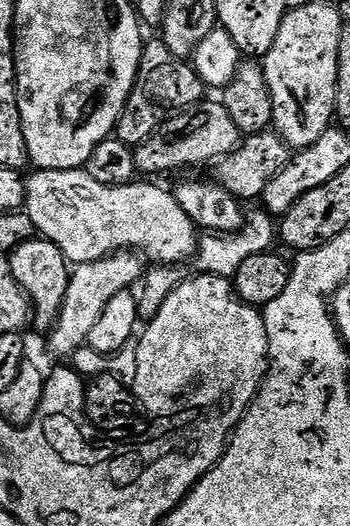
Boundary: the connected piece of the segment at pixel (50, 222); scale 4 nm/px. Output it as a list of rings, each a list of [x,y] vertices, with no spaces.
[[[38,170],[33,174],[35,176],[31,175],[26,181],[24,210],[32,218],[35,229],[45,239],[52,241],[66,255],[66,259],[70,261],[71,265],[96,262],[123,250],[133,250],[145,257],[147,261],[157,262],[159,265],[181,265],[183,262],[189,261],[198,250],[199,229],[194,227],[192,218],[188,218],[188,214],[184,214],[184,210],[180,210],[180,202],[176,202],[173,191],[165,192],[158,182],[101,185],[85,170],[72,172]]]

